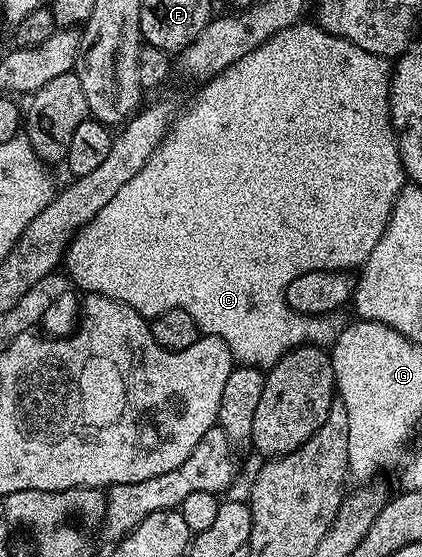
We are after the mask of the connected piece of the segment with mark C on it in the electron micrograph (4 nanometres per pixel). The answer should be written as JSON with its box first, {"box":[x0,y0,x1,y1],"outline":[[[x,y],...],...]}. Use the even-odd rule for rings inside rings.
{"box":[62,23,406,371],"outline":[[[301,23],[291,25],[282,31],[278,31],[278,35],[274,35],[270,39],[266,39],[266,43],[262,43],[260,47],[254,47],[254,51],[250,51],[250,55],[242,55],[242,59],[238,59],[230,67],[223,69],[217,77],[210,81],[203,82],[200,94],[192,101],[192,106],[188,110],[181,112],[179,116],[173,120],[171,129],[168,134],[160,140],[160,146],[154,151],[154,155],[150,155],[150,159],[144,167],[136,175],[134,179],[130,179],[130,183],[126,183],[126,187],[122,187],[122,191],[118,191],[118,195],[114,195],[114,199],[110,199],[110,203],[106,203],[106,207],[102,207],[102,211],[98,211],[96,215],[88,223],[82,226],[75,237],[68,245],[68,252],[64,254],[62,262],[63,268],[66,270],[67,276],[70,278],[71,284],[80,288],[84,293],[100,293],[104,297],[109,297],[115,301],[124,301],[131,309],[136,309],[145,319],[151,319],[162,315],[171,309],[181,309],[186,311],[186,315],[190,315],[190,319],[194,319],[194,323],[199,327],[201,334],[209,337],[221,337],[226,343],[226,347],[232,352],[233,358],[241,365],[252,365],[258,370],[267,371],[273,365],[278,363],[278,359],[282,359],[282,355],[286,355],[291,349],[297,345],[319,345],[321,347],[331,346],[334,340],[334,328],[327,316],[322,317],[303,317],[300,313],[296,313],[284,301],[284,292],[286,287],[294,279],[298,279],[300,269],[308,269],[312,271],[312,265],[323,265],[325,263],[338,263],[342,259],[346,259],[352,254],[370,255],[370,251],[374,251],[374,246],[378,243],[378,239],[382,239],[382,231],[386,231],[386,223],[392,214],[392,208],[396,202],[396,196],[406,184],[406,174],[404,164],[400,158],[400,145],[396,141],[396,131],[392,128],[392,116],[388,113],[388,88],[392,85],[392,70],[389,58],[379,57],[370,51],[362,51],[354,43],[350,43],[344,37],[338,35],[330,35],[326,30],[320,28],[315,23]]]}

